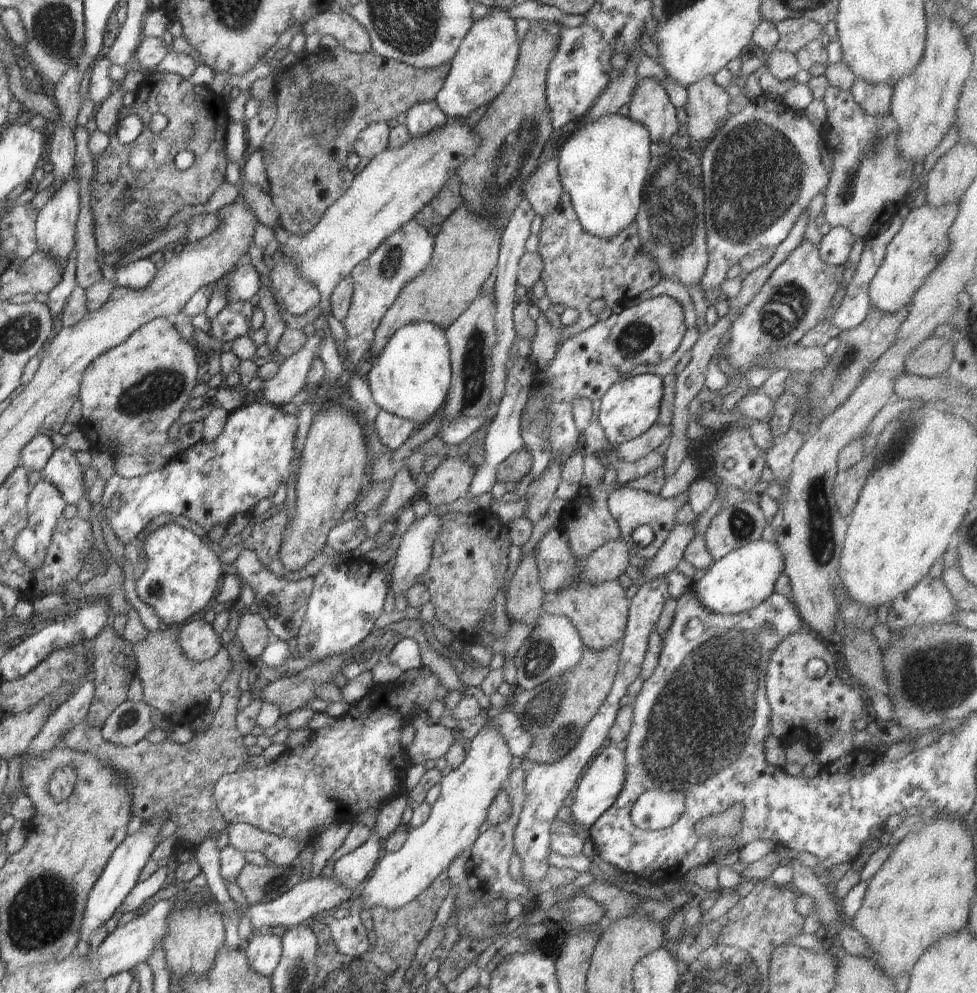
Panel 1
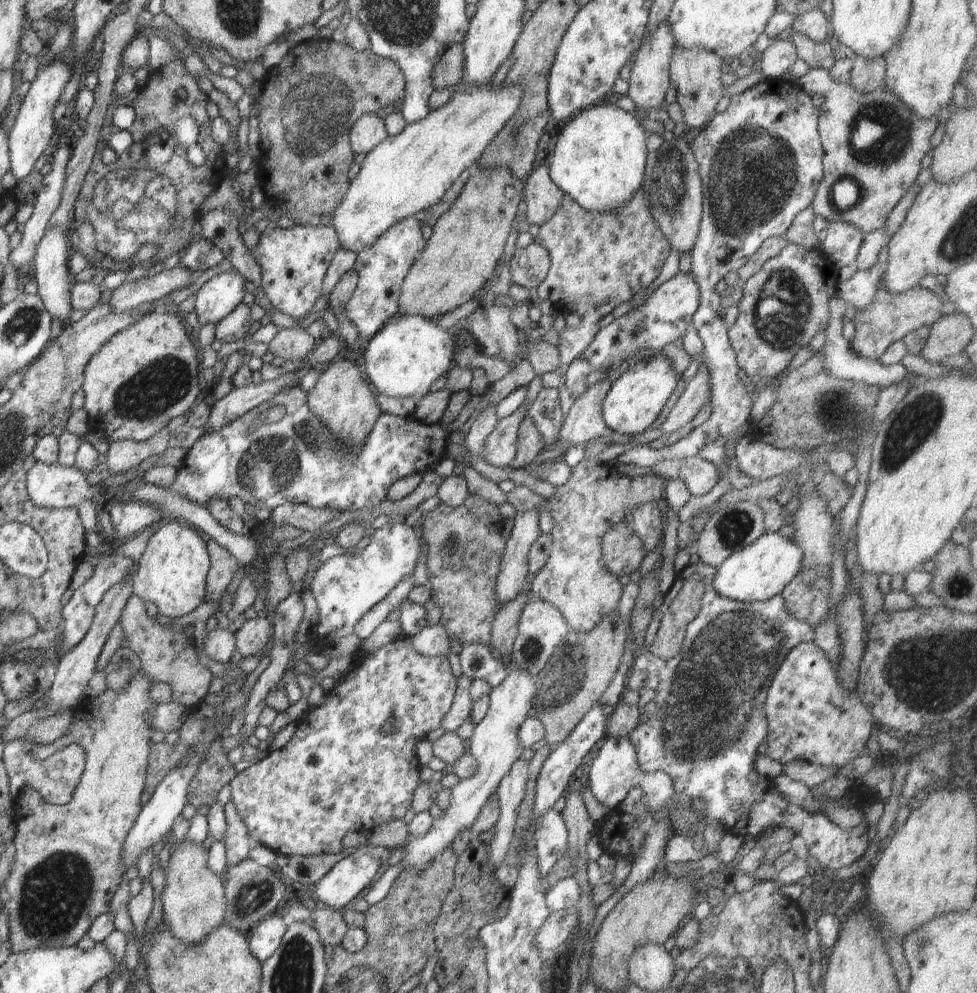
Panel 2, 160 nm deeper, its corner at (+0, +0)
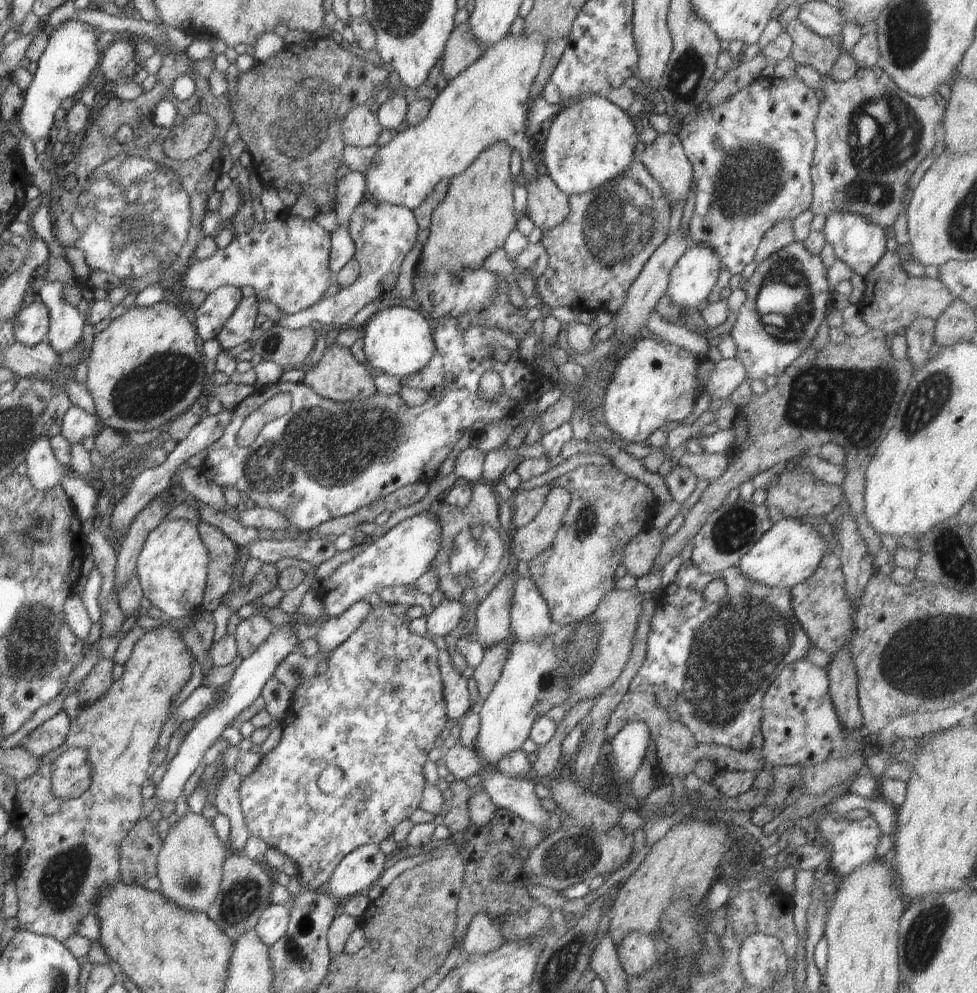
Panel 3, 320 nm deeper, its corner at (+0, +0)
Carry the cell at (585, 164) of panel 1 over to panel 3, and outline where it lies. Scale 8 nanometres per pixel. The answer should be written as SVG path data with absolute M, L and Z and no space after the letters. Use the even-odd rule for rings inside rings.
M602 94L587 95L568 103L567 108L554 116L544 142L544 169L556 187L569 198L588 194L608 180L625 174L628 166L638 160L635 151L638 143L636 127L627 112Z

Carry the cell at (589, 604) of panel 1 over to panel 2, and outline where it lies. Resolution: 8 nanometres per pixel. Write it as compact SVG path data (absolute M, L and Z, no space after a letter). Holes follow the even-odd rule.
M594 459L582 460L572 467L572 476L566 484L558 486L556 493L548 499L548 507L541 510L546 514L550 510L550 516L554 519L554 528L551 532L553 549L544 564L544 568L534 576L529 585L533 596L538 596L548 605L556 608L566 620L568 627L578 633L590 631L602 617L611 615L616 611L618 602L623 595L623 586L618 578L612 576L602 560L603 538L610 528L622 523L624 516L640 506L650 502L662 502L665 490L665 479L656 475L638 476L628 478L620 474L620 469L611 464L596 463Z

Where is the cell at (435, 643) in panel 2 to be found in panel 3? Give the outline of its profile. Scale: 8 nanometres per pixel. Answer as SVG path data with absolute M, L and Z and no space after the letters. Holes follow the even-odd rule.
M443 599L442 603L427 618L426 637L429 639L445 637L459 626L465 616L464 606L460 602Z

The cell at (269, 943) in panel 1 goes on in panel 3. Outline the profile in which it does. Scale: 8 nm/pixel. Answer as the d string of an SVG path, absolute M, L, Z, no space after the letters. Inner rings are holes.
M294 896L286 904L270 904L266 910L262 910L257 926L255 927L258 940L270 948L284 937L289 924L290 912L293 910Z

